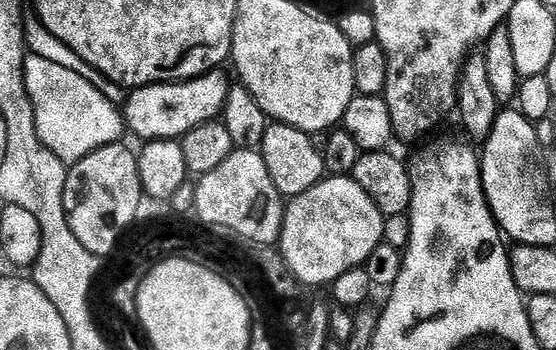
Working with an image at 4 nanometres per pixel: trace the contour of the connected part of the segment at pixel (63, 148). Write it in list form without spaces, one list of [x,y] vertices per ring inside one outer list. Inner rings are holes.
[[[28,54],[24,58],[24,77],[30,102],[34,106],[34,122],[38,126],[38,138],[66,165],[77,164],[86,154],[102,146],[121,143],[126,125],[119,107],[111,103],[90,82],[86,82],[74,70],[66,70],[49,62],[47,58],[38,58]]]

